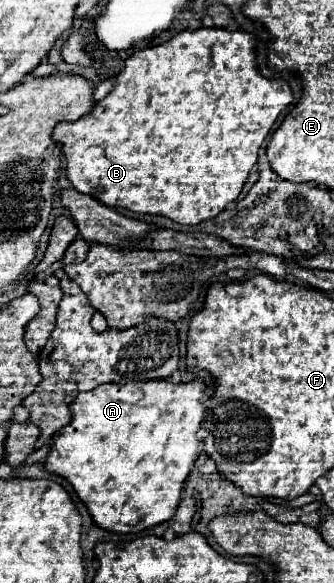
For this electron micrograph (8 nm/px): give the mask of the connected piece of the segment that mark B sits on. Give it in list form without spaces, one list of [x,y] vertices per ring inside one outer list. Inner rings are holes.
[[[201,27],[197,31],[183,31],[169,39],[167,43],[161,43],[157,47],[147,47],[141,51],[135,51],[127,63],[125,69],[117,75],[113,91],[95,105],[91,113],[77,121],[61,121],[53,137],[63,145],[63,155],[67,159],[67,179],[73,183],[73,187],[81,193],[87,193],[95,199],[99,199],[107,207],[123,207],[135,213],[151,213],[151,215],[165,215],[177,223],[183,225],[195,225],[203,219],[211,219],[219,215],[231,201],[235,201],[249,177],[251,167],[257,163],[257,151],[267,137],[269,129],[277,121],[277,115],[291,103],[293,93],[287,81],[283,79],[267,79],[257,69],[257,57],[255,57],[255,35],[247,31],[227,31],[223,27]]]

